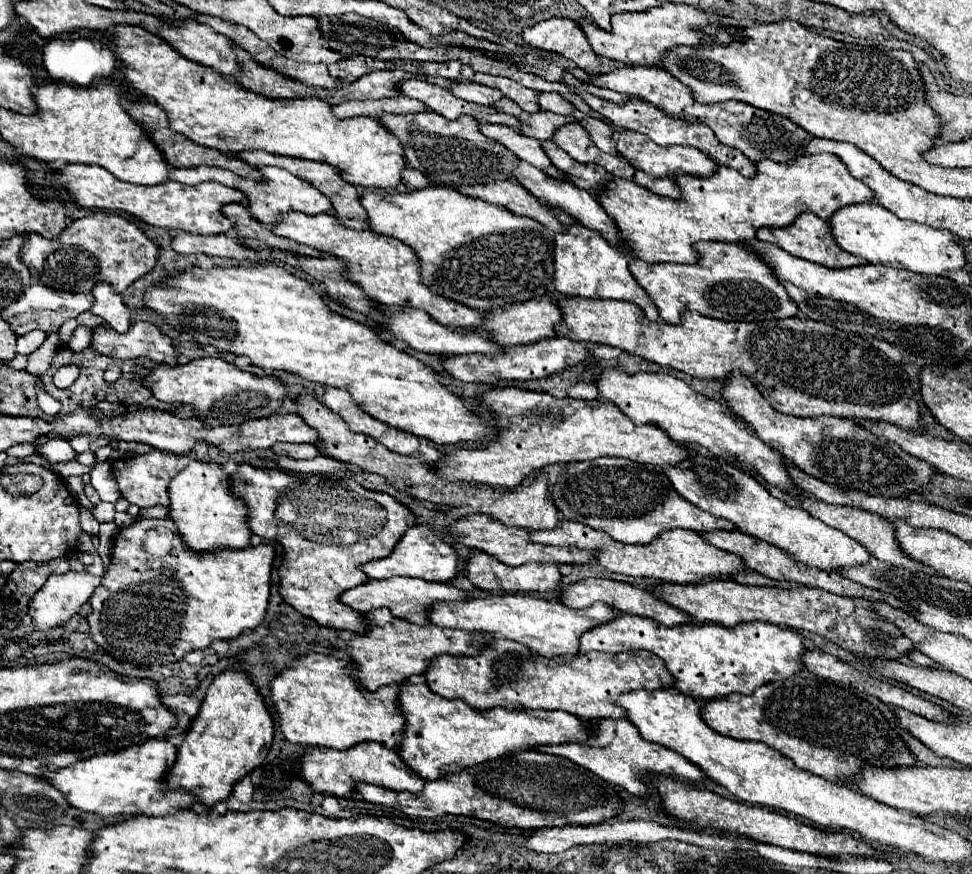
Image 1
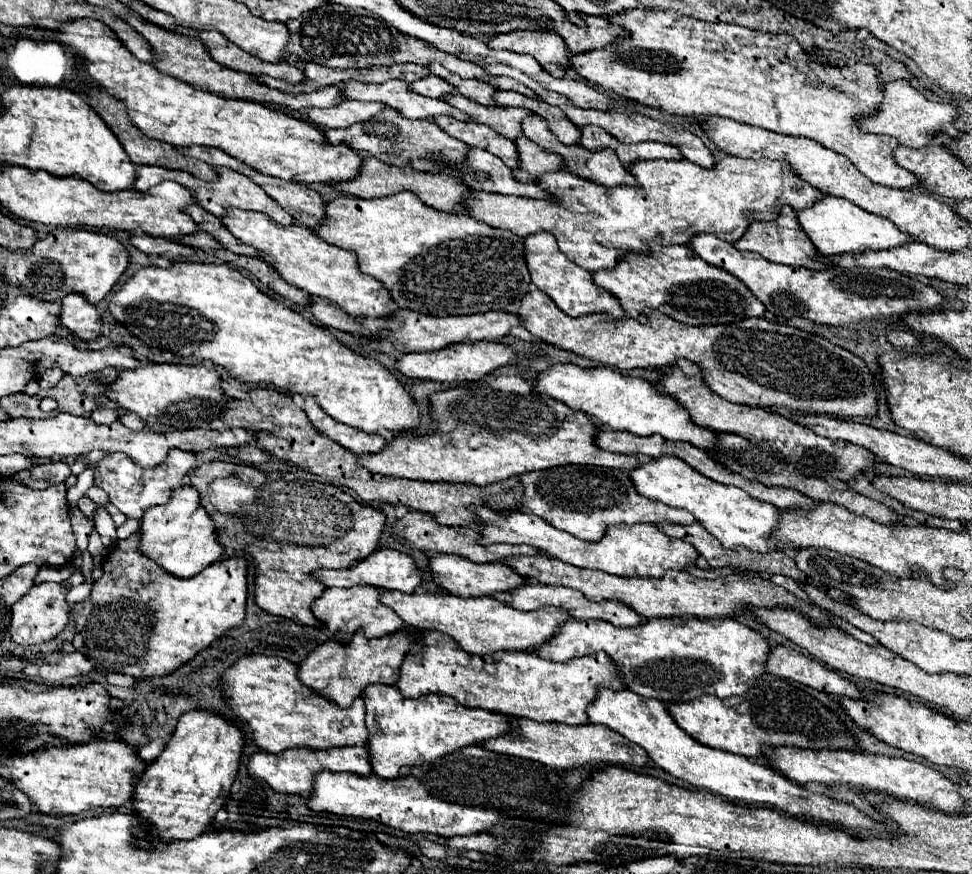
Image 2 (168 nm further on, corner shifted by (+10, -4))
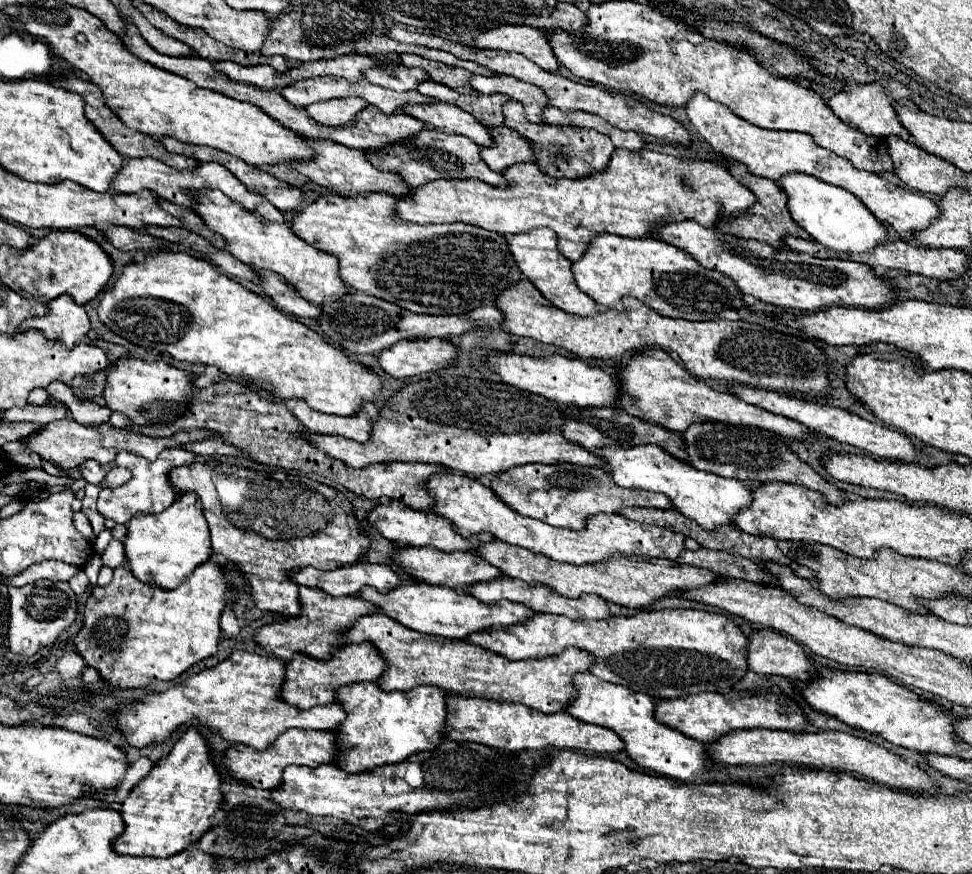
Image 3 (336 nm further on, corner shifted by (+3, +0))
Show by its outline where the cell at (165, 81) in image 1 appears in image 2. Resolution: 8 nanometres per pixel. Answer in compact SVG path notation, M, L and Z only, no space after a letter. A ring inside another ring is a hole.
M77 19L65 23L59 41L69 45L83 59L91 77L101 83L113 97L127 105L129 121L147 137L171 143L175 147L207 145L223 149L227 155L255 167L261 173L291 179L297 183L339 183L359 177L363 157L347 143L327 143L319 127L297 119L285 111L277 111L255 101L227 99L199 91L189 83L163 75L153 63L143 63L119 43L111 29L95 19Z

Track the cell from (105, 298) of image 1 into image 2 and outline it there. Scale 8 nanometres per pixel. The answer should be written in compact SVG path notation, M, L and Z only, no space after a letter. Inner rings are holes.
M71 293L61 299L63 311L61 311L61 325L71 329L71 333L79 335L85 341L97 339L101 335L101 315L95 305L87 303L85 295Z

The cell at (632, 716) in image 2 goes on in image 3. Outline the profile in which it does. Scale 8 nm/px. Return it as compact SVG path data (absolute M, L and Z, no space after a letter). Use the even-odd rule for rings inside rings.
M588 671L576 673L572 683L578 693L572 699L572 703L568 703L568 707L564 711L584 723L600 725L600 727L614 731L624 741L626 755L638 767L642 767L646 771L656 771L664 777L682 779L682 781L692 781L698 775L710 771L712 763L706 757L704 745L700 741L694 741L694 739L658 723L654 719L654 701L648 695L634 693L632 689L626 689L622 685L610 685L610 683L594 677Z

